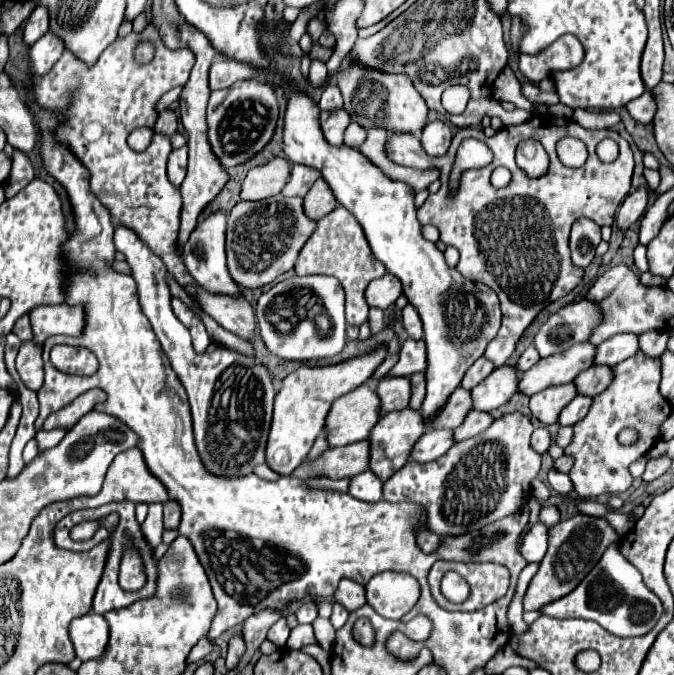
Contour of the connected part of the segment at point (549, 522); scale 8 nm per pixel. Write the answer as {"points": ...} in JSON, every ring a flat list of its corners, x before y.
{"points":[[543,506,539,518,547,527,551,527,561,520,561,513,556,506]]}

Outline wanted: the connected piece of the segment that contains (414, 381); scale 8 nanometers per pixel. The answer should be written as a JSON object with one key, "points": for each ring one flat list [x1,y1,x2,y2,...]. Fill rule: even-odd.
{"points":[[423,373,411,375,411,385,413,385,413,397,411,397,409,407,421,409,421,403,423,403,423,397,425,397,425,377,423,377]]}

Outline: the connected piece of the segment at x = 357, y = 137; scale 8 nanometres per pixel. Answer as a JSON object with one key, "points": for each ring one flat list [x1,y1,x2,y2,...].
{"points":[[351,121,349,127,345,129,345,143,359,147,359,145,365,141,365,135,367,135,367,133,365,133,365,127,361,127,359,123]]}

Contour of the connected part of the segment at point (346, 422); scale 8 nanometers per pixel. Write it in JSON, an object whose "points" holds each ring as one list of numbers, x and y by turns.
{"points":[[359,385,351,393,339,397,327,419,327,441,331,447,349,445,369,437,381,417,381,401,371,385]]}

